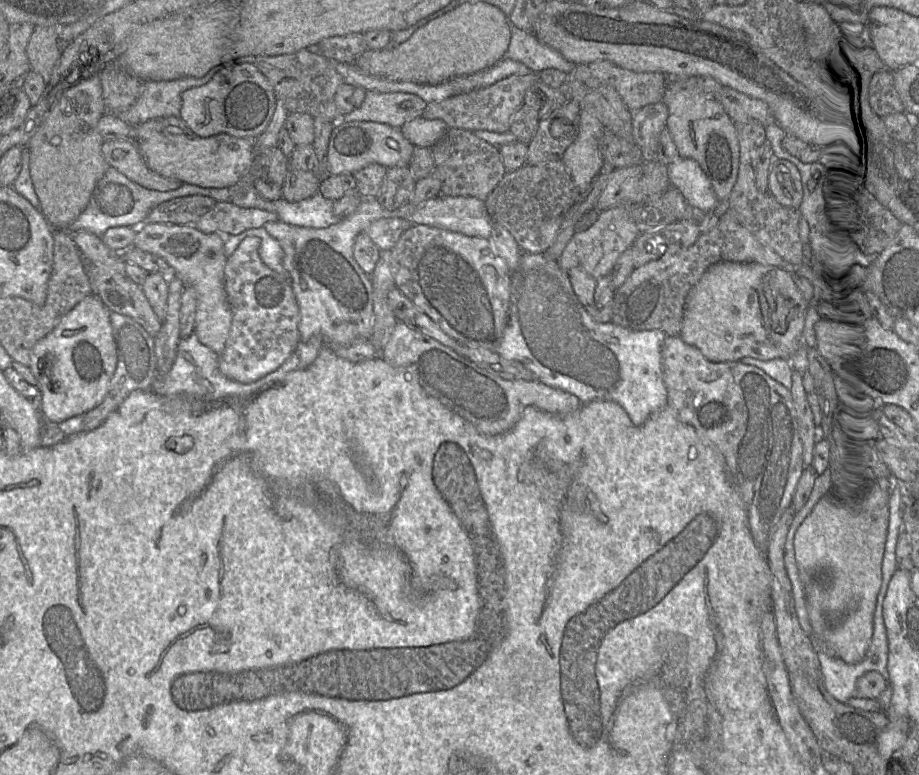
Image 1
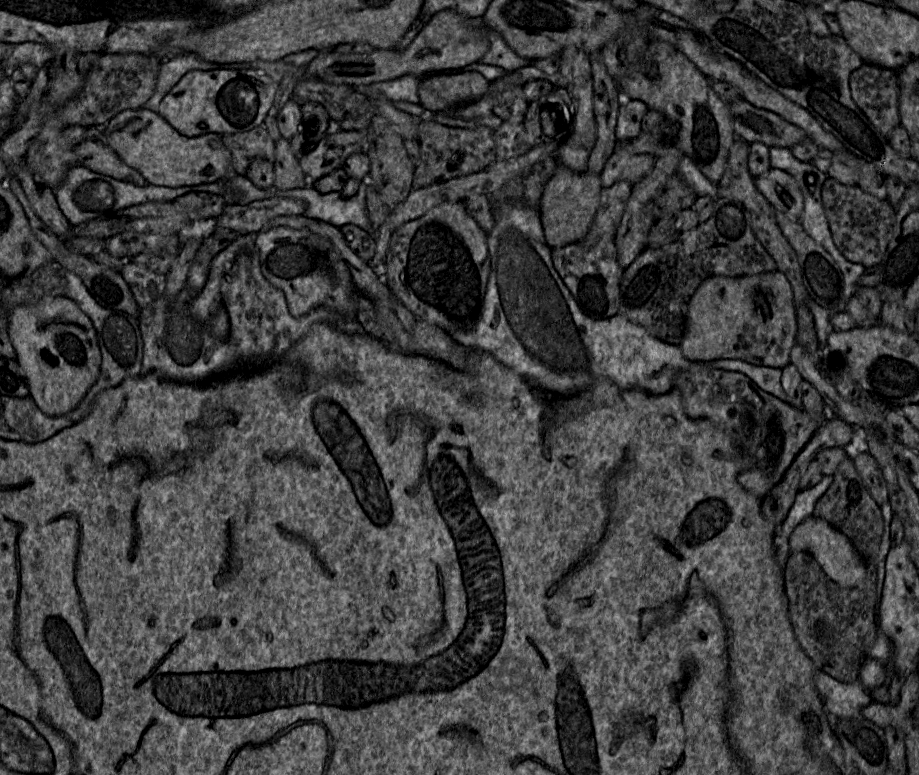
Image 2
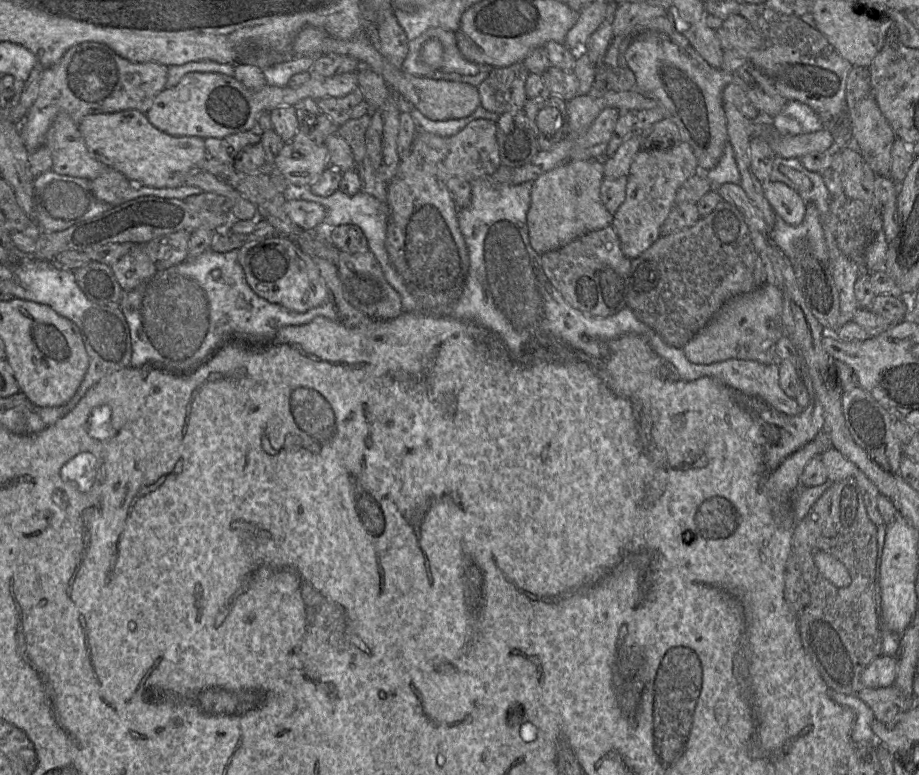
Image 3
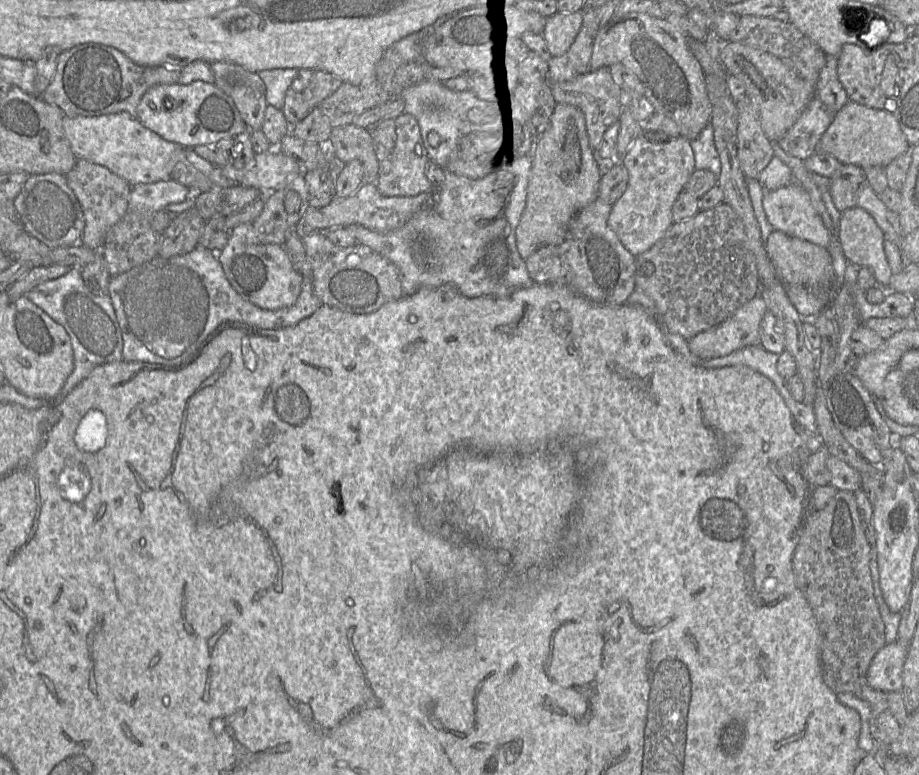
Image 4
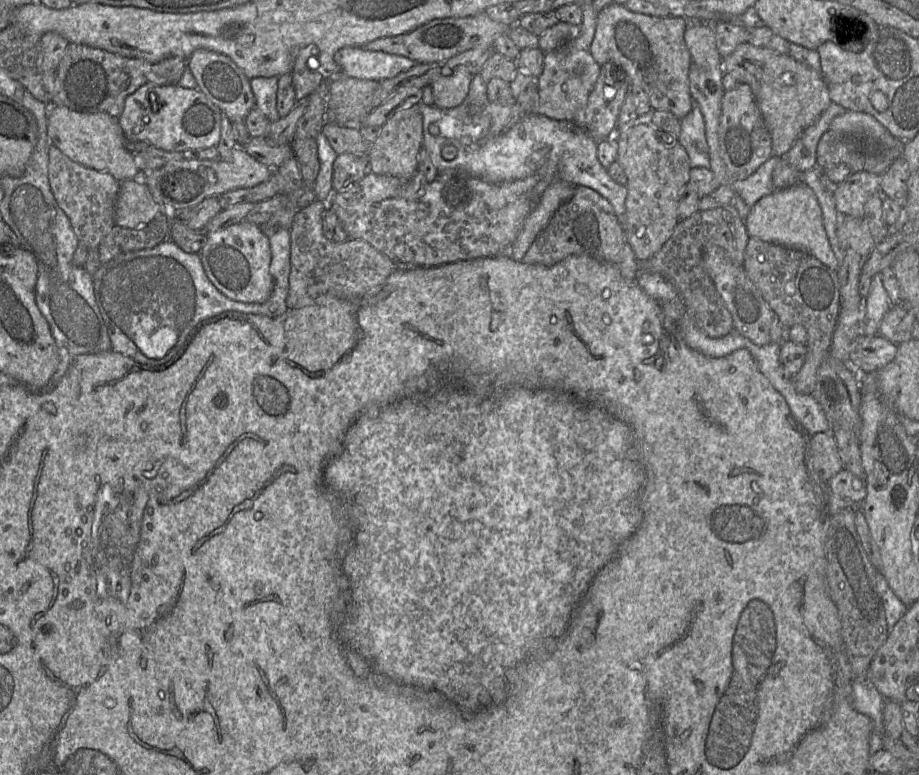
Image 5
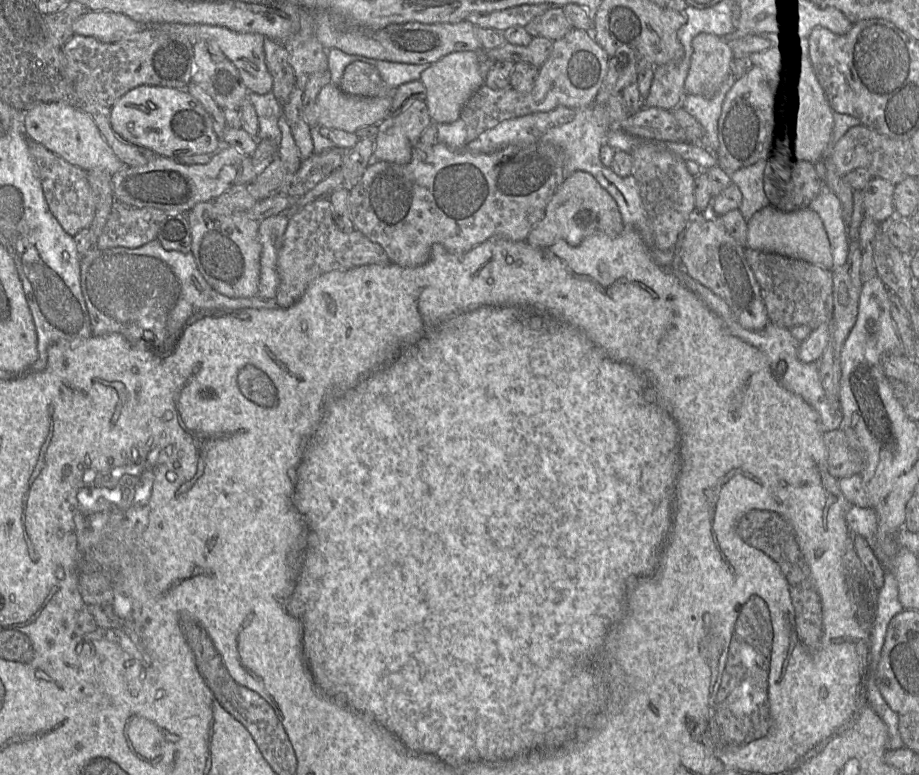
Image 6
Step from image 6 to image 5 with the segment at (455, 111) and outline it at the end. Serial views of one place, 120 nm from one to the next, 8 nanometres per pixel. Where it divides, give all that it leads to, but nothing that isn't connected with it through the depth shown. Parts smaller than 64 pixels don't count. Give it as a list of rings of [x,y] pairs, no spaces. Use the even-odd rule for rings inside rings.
[[[453,71],[449,75],[440,75],[429,85],[432,89],[432,104],[443,109],[454,108],[463,103],[472,83],[473,75],[467,71]]]

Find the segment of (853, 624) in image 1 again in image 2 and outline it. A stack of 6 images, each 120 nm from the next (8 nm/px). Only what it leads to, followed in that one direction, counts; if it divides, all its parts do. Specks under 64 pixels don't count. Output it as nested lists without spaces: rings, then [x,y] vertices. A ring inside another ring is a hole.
[[[811,515],[798,524],[789,538],[789,545],[791,553],[811,554],[827,576],[841,587],[856,587],[866,577],[866,564],[848,537],[821,518]]]

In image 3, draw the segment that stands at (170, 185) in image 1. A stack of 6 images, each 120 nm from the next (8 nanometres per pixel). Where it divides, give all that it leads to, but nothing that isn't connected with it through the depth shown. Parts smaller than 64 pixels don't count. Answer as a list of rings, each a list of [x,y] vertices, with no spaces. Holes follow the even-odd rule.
[[[66,112],[57,114],[43,146],[49,150],[55,173],[93,180],[109,168],[92,155],[78,124]]]

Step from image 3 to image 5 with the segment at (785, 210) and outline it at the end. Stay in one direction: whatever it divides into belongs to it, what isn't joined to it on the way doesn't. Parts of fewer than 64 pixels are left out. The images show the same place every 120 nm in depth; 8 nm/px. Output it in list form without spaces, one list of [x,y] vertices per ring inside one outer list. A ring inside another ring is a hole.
[[[805,183],[775,190],[753,205],[745,219],[750,237],[809,252],[833,270],[838,269],[838,261],[831,248],[820,205],[813,190]]]

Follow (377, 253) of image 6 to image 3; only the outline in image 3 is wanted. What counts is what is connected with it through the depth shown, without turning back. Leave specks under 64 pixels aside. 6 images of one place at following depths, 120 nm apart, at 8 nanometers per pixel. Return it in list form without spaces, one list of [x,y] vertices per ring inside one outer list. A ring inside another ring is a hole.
[[[370,250],[356,254],[340,251],[337,269],[342,285],[343,296],[357,310],[375,320],[392,320],[405,312],[399,293],[388,283],[379,262]]]

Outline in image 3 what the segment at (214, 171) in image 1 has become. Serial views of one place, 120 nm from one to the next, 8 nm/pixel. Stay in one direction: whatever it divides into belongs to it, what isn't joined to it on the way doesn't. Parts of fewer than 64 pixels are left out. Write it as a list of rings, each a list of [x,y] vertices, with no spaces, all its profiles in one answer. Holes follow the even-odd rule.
[[[134,109],[124,110],[115,113],[87,115],[78,123],[78,128],[84,138],[86,146],[88,147],[92,155],[100,162],[104,163],[107,167],[120,171],[134,184],[143,184],[145,186],[154,188],[181,187],[184,185],[186,178],[192,173],[196,172],[200,168],[200,163],[208,157],[205,148],[205,140],[203,138],[197,136],[171,136],[169,134],[166,134],[150,123],[145,113],[139,112],[138,110]]]

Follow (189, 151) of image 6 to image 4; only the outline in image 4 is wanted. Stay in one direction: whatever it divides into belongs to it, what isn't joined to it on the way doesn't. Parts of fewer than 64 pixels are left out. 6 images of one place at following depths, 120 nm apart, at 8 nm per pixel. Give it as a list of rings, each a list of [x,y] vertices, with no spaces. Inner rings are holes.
[[[193,81],[189,84],[159,84],[142,96],[135,116],[164,140],[193,149],[234,137],[247,129],[232,98],[214,83]]]

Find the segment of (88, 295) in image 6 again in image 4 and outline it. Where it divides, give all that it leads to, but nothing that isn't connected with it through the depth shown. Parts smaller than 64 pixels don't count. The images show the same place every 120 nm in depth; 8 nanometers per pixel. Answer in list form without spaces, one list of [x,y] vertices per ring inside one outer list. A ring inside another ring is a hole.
[[[203,246],[170,258],[156,256],[141,266],[111,277],[108,295],[122,331],[123,359],[162,366],[185,366],[199,354],[214,333],[225,325],[239,324],[241,327],[253,329],[276,329],[294,326],[310,317],[323,306],[313,292],[312,272],[304,260],[299,260],[299,257],[289,254],[288,251],[287,253],[294,269],[303,278],[301,292],[292,306],[275,310],[260,308],[244,299],[228,281],[217,254]]]

